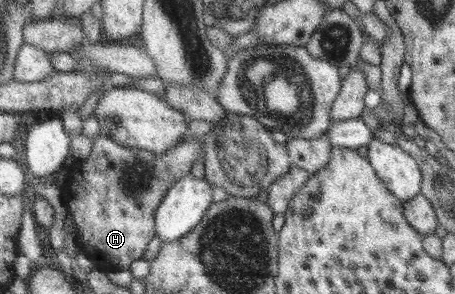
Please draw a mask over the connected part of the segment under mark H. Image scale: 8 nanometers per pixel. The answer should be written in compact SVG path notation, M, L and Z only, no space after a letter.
M97 135L93 139L93 149L83 161L81 171L79 165L74 163L73 169L70 169L69 199L65 205L69 207L71 218L75 222L79 249L86 255L97 253L101 259L125 267L143 258L149 241L157 232L159 204L165 199L175 180L190 173L193 162L203 151L203 141L201 137L192 135L165 153L153 153L151 150L124 146L109 136Z

